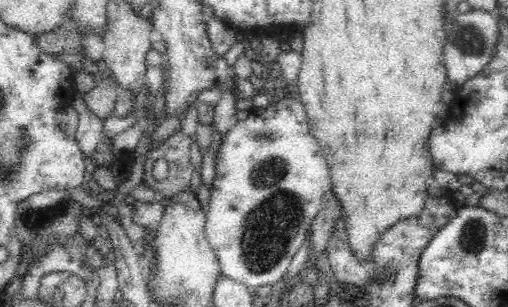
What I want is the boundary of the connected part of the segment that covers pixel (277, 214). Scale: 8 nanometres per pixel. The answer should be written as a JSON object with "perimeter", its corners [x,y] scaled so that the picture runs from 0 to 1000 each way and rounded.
{"perimeter":[[[569,163],[551,176],[543,202],[571,306],[541,326],[537,352],[524,349],[526,371],[510,371],[510,358],[490,368],[486,388],[467,394],[437,450],[411,664],[402,687],[406,772],[427,831],[437,893],[482,925],[492,945],[518,925],[539,928],[557,906],[577,834],[604,779],[614,717],[632,684],[636,642],[652,616],[650,547],[624,453],[612,436],[610,391],[589,316],[587,254],[596,182]]]}

